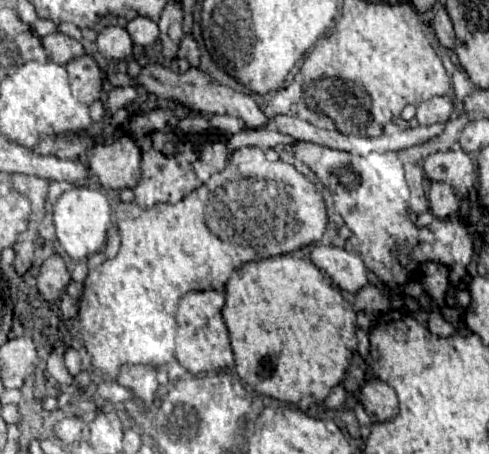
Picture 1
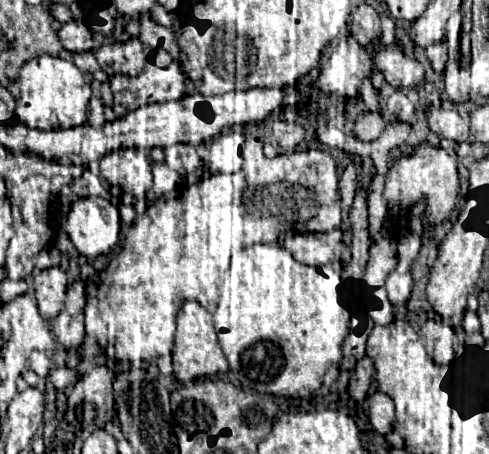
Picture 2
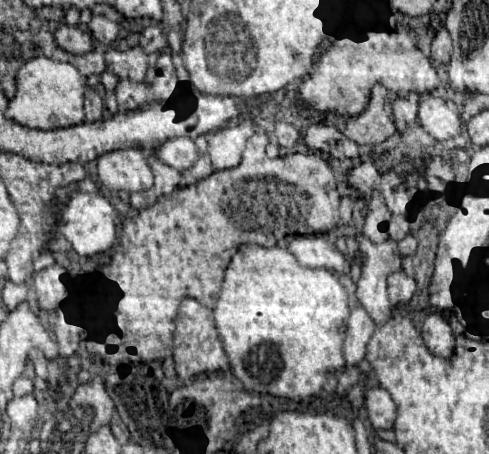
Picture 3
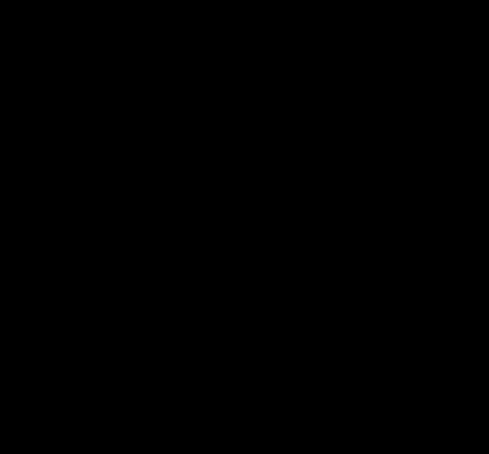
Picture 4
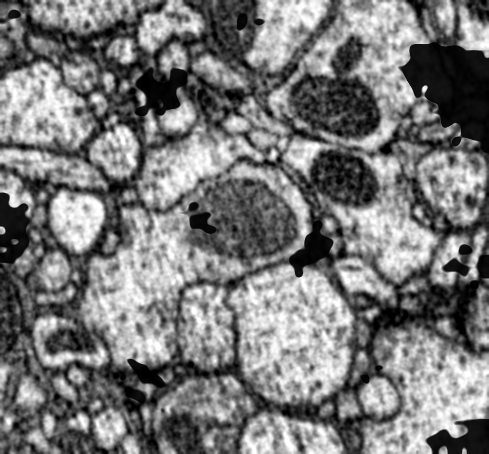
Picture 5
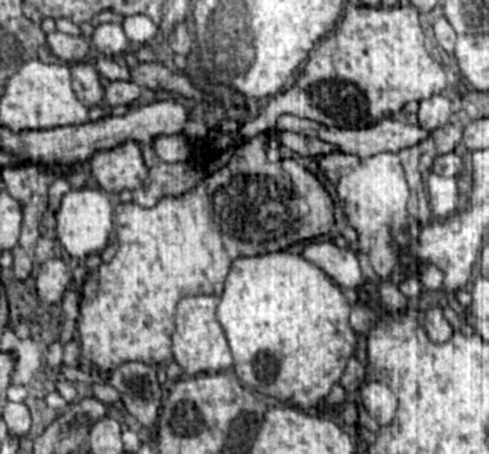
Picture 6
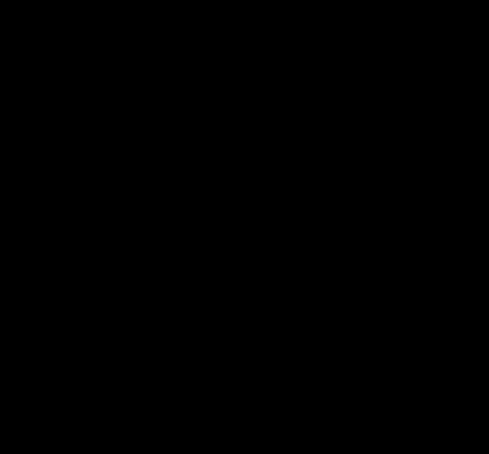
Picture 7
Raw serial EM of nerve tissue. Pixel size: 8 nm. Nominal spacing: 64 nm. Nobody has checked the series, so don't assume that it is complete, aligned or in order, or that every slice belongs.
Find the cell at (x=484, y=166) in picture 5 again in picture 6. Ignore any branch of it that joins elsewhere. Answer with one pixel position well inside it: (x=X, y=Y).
(x=451, y=165)

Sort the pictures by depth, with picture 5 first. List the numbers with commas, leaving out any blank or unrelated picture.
5, 1, 6, 3, 2

